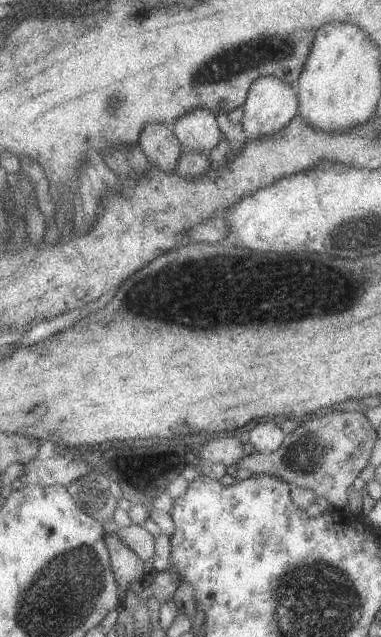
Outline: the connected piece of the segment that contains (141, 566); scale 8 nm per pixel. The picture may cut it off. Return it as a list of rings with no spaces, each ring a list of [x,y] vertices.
[[[108,533],[107,543],[111,547],[113,565],[118,582],[123,591],[129,591],[130,586],[142,582],[151,564],[145,561],[118,533]]]

